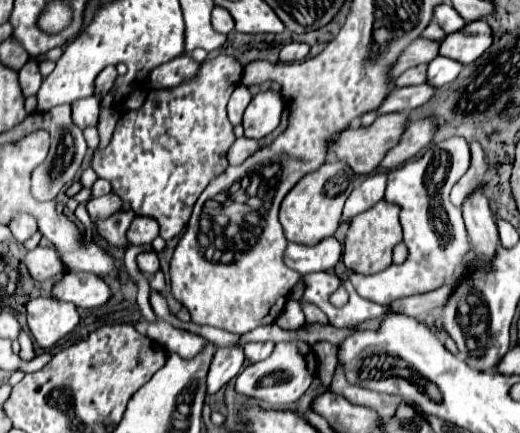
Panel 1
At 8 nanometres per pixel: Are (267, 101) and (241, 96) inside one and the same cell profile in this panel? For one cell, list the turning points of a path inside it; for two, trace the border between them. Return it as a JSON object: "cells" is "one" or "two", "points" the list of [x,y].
{"cells":"two","points":[[241,125],[244,112],[246,111],[248,104],[250,104],[250,102],[252,101],[253,96]]}

